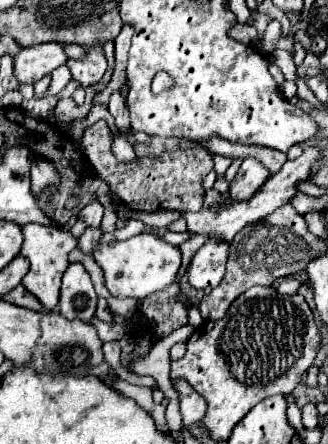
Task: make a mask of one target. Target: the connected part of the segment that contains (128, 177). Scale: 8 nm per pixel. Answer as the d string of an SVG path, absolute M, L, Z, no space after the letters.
M99 120L87 128L85 136L81 138L83 152L95 172L111 186L111 190L123 200L125 206L131 210L141 212L157 212L157 210L179 210L179 212L199 212L205 198L203 178L213 170L213 154L207 150L175 150L163 152L159 158L143 158L135 162L117 162L109 156L109 126L105 120Z

